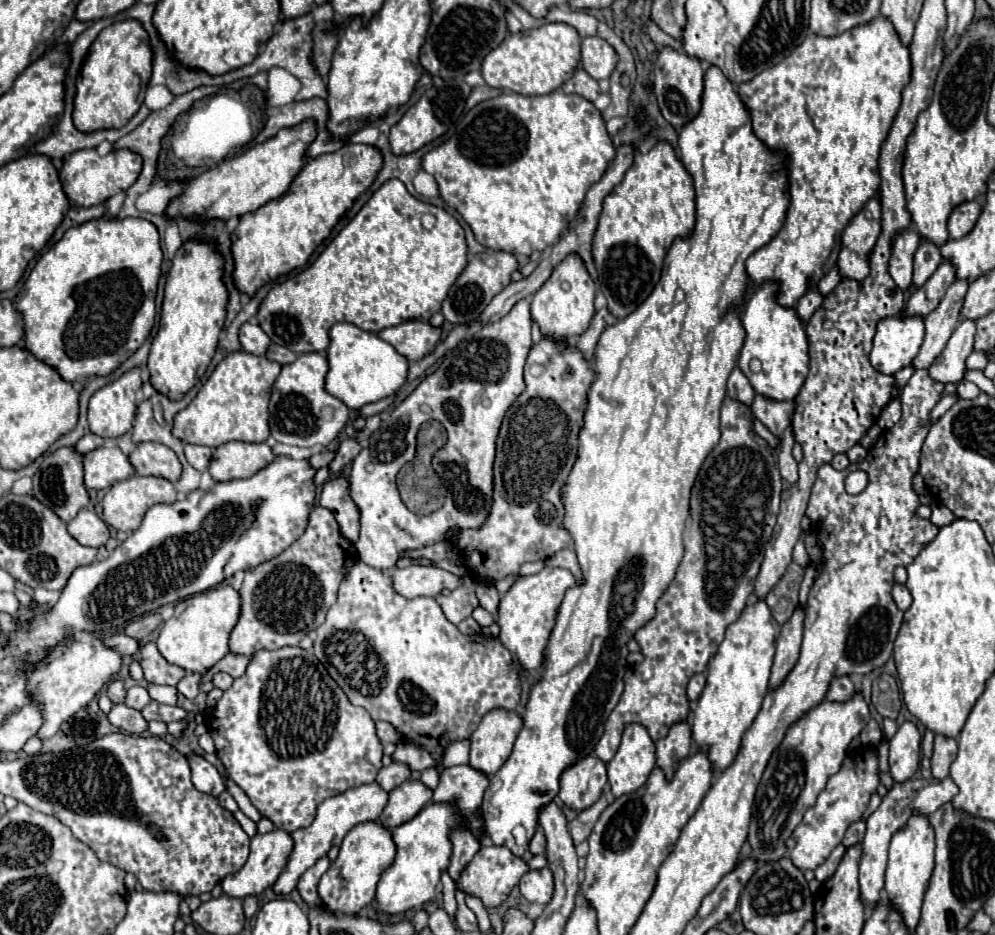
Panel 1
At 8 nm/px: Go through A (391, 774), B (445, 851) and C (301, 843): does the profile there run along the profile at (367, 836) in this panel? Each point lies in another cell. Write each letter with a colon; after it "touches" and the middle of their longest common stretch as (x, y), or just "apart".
A: apart
B: touches (388, 867)
C: touches (356, 825)

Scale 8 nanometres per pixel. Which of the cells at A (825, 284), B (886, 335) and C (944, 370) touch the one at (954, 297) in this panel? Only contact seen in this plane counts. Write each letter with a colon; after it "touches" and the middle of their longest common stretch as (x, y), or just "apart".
A: apart
B: touches (922, 341)
C: touches (946, 343)

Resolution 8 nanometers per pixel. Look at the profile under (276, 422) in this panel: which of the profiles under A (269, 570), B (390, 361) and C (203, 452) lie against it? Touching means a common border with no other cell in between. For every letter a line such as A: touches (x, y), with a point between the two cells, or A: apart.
A: apart
B: touches (328, 391)
C: apart

